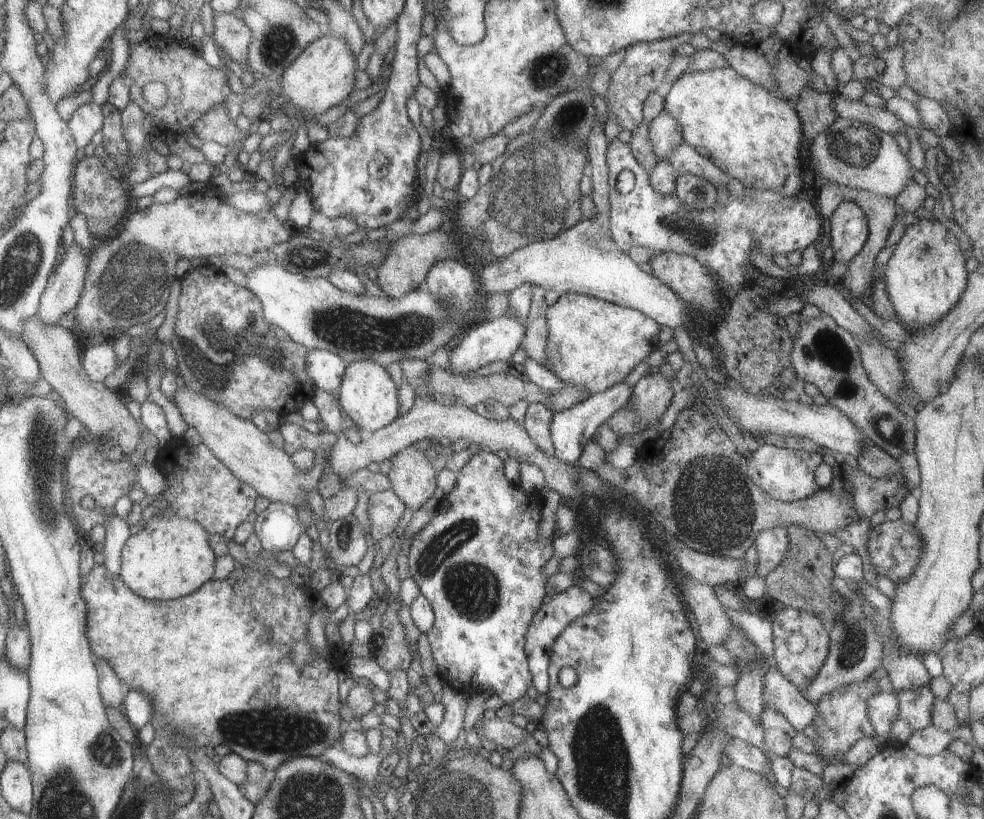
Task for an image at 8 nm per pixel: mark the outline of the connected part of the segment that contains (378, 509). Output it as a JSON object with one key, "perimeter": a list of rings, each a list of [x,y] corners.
{"perimeter":[[[391,489],[368,495],[366,512],[369,526],[366,529],[374,543],[377,543],[395,530],[406,506]]]}

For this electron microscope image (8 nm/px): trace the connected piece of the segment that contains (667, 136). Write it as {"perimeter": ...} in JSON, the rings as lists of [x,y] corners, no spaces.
{"perimeter":[[[664,111],[648,123],[648,138],[658,161],[667,161],[669,152],[683,141],[680,125]]]}

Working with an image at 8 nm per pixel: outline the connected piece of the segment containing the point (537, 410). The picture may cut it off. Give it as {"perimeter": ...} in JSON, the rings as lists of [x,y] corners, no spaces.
{"perimeter":[[[529,403],[525,412],[523,425],[530,439],[546,455],[554,454],[554,447],[550,436],[550,425],[553,412],[540,403]]]}

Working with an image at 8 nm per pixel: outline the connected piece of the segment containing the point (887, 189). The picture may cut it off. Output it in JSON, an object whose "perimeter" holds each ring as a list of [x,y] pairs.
{"perimeter":[[[863,122],[860,127],[867,129],[867,140],[871,142],[871,146],[875,146],[877,154],[875,158],[870,160],[869,164],[865,166],[851,166],[849,162],[837,158],[835,150],[829,146],[831,142],[827,140],[829,132],[823,130],[820,134],[815,136],[812,144],[809,146],[811,152],[811,170],[815,172],[816,176],[824,178],[825,181],[833,183],[835,186],[848,187],[849,189],[862,189],[877,195],[896,197],[896,194],[903,191],[906,183],[913,179],[912,167],[907,160],[907,156],[901,152],[901,148],[897,145],[893,135],[889,135],[879,130],[876,126]]]}

